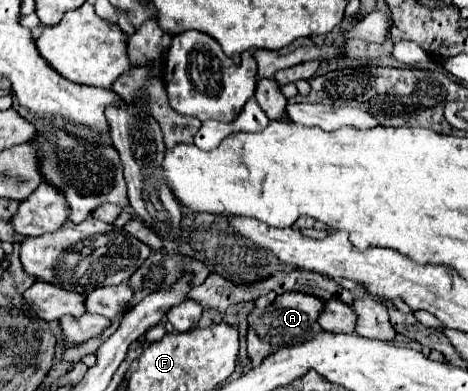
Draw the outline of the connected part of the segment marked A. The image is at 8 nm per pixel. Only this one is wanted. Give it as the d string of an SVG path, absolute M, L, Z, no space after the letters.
M283 293L283 295L277 295L271 305L263 309L255 307L247 315L247 353L251 363L257 367L273 351L295 343L303 343L313 335L321 333L323 329L317 323L317 315L321 313L321 307L323 303L317 297L305 295L305 293Z

